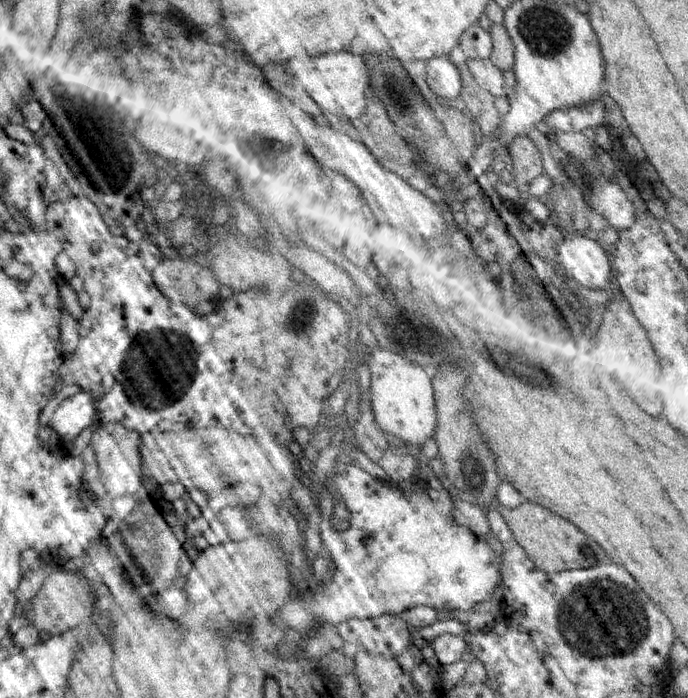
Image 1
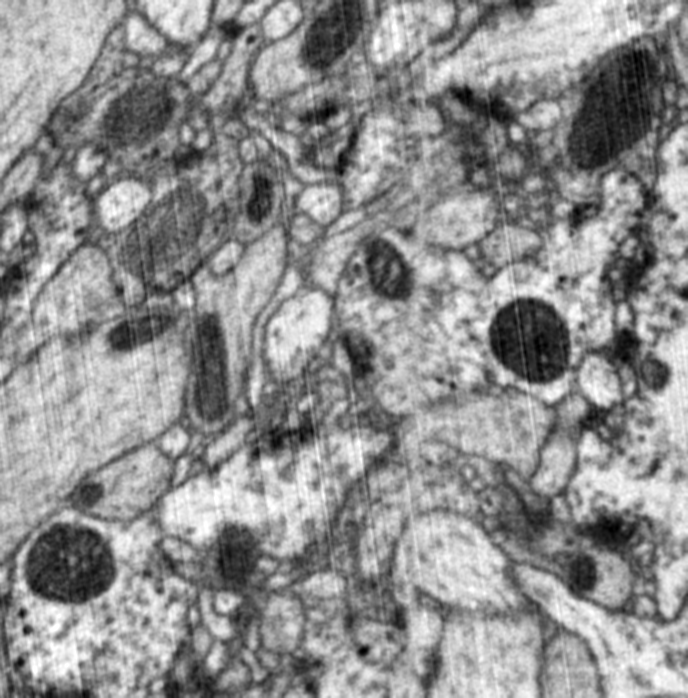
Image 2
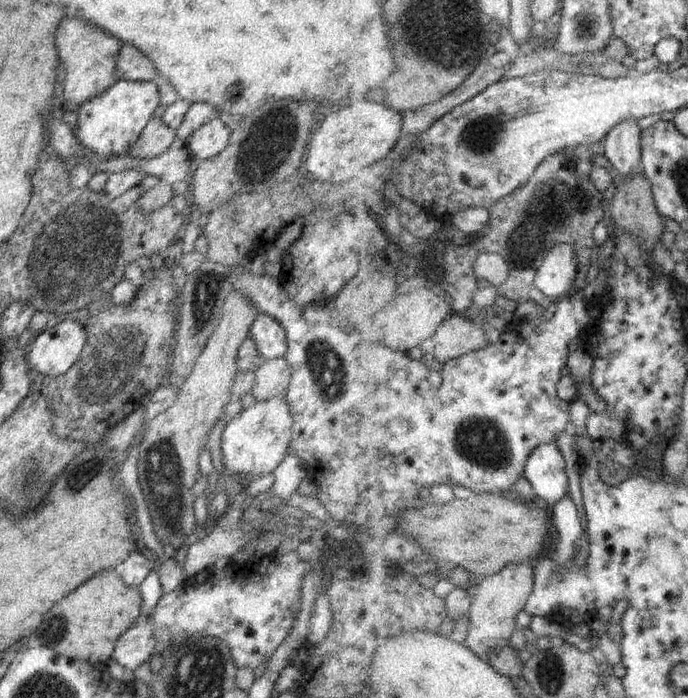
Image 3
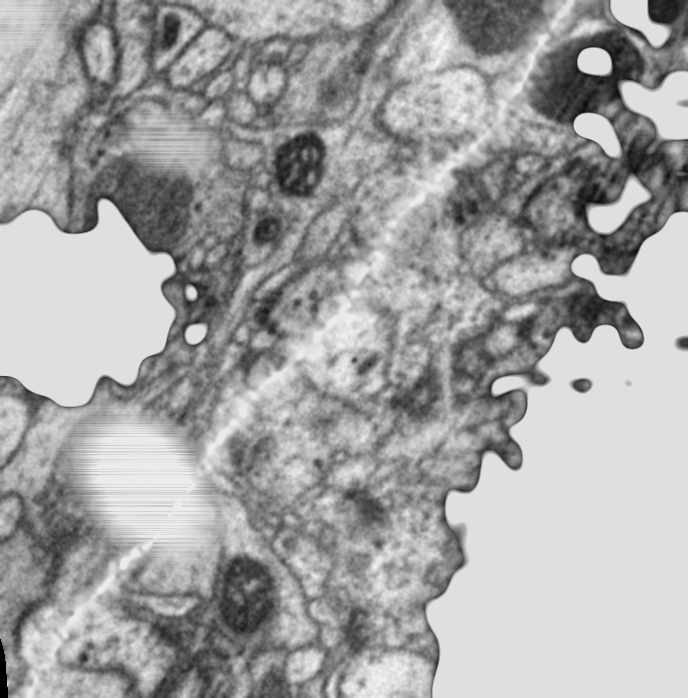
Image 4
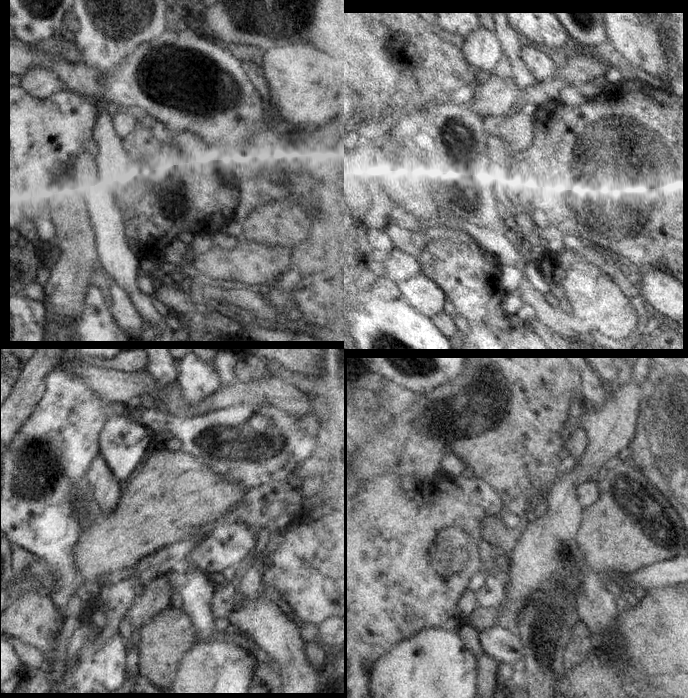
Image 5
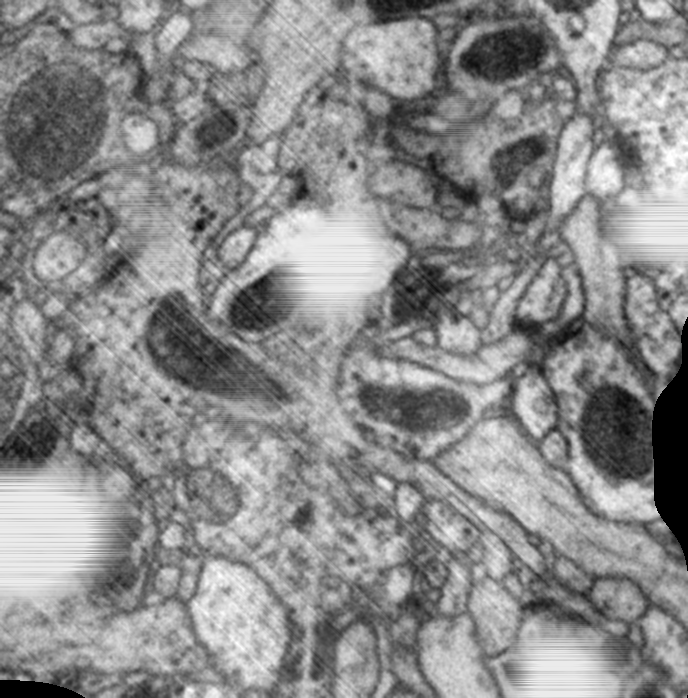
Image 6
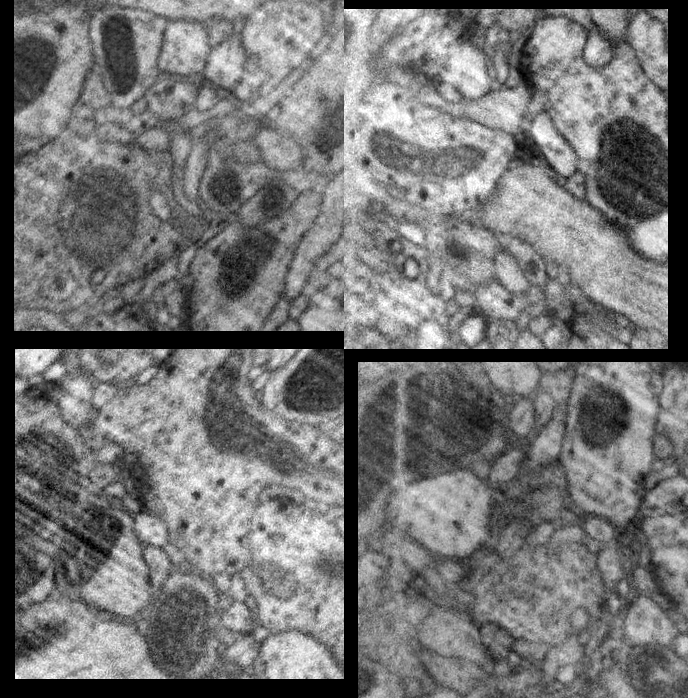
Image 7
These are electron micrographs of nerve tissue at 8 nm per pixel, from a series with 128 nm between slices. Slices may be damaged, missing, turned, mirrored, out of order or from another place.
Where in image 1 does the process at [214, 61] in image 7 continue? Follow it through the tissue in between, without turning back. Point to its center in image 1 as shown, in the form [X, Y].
[442, 78]

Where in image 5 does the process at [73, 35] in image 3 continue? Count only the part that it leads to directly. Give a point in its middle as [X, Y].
[633, 32]

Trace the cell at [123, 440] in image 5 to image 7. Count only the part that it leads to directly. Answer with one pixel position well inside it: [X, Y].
[561, 154]

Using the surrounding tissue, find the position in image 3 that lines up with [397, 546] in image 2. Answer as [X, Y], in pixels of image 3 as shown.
[367, 661]

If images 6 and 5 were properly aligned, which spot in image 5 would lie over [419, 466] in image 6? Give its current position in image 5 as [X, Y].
[245, 499]

